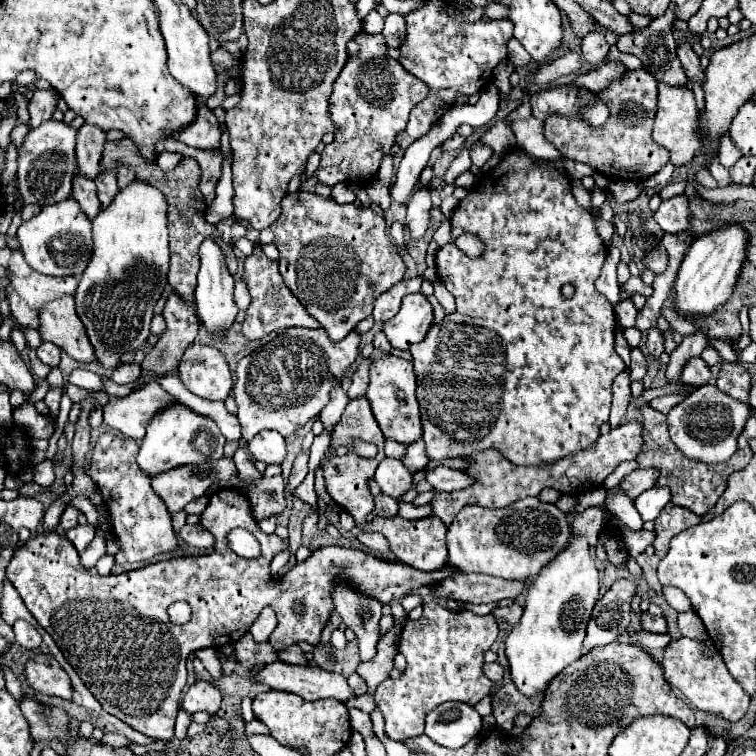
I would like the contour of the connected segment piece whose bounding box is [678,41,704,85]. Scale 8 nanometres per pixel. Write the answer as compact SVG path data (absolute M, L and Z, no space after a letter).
M684 41L680 47L678 47L678 59L682 63L682 69L686 69L686 77L690 77L690 83L698 83L698 85L704 85L704 71L700 67L700 59L698 55L692 51L690 43Z

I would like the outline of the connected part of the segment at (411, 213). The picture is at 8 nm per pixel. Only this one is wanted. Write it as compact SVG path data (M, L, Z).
M416 191L408 201L408 215L406 225L410 229L412 239L420 239L430 223L430 209L432 209L432 191Z

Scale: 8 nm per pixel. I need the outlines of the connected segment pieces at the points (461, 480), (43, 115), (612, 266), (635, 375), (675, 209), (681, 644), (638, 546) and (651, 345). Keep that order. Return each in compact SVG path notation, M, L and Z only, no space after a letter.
M438 465L434 469L428 471L426 481L436 489L436 491L458 491L458 489L466 489L474 483L474 477L470 477L464 471L458 469L450 469L446 465Z
M36 89L28 103L30 127L38 127L42 121L48 121L56 109L56 103L58 103L58 95L54 89L50 89L50 91Z
M610 247L608 249L608 257L606 257L606 263L602 267L602 273L596 279L598 293L602 293L612 305L618 303L618 293L620 293L620 285L616 281L616 265L618 263L620 263L620 251L616 247Z
M636 347L636 349L632 349L632 363L630 363L630 377L632 377L632 381L638 381L638 379L642 379L644 375L646 375L646 357L644 357L644 353Z
M676 195L658 207L654 213L656 223L662 227L666 233L680 233L686 231L690 225L690 209L688 209L688 197L686 195Z
M680 637L678 641L674 641L666 647L666 651L664 651L664 677L670 685L678 687L690 699L692 705L696 705L702 711L720 713L724 719L738 721L748 709L750 697L742 691L742 687L728 673L722 657L718 653L714 657L704 657L702 643L698 643L694 639Z
M622 529L622 537L624 537L624 543L628 547L630 557L644 553L644 549L654 543L654 531L646 531L646 529L640 533L634 533L630 529Z
M652 327L648 331L648 337L646 337L646 347L648 347L648 353L654 357L654 359L660 359L660 355L664 353L664 339L662 339L662 333Z

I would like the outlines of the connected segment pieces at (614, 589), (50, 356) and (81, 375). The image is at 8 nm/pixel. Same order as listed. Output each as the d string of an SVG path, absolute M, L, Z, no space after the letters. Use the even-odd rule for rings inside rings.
M618 579L594 605L586 639L584 653L596 645L608 645L616 641L630 627L630 601L636 595L636 583L630 579Z
M42 343L38 347L38 359L50 367L56 367L60 363L60 349L54 343Z
M85 369L74 370L69 376L69 383L89 391L100 391L102 389L101 377Z

